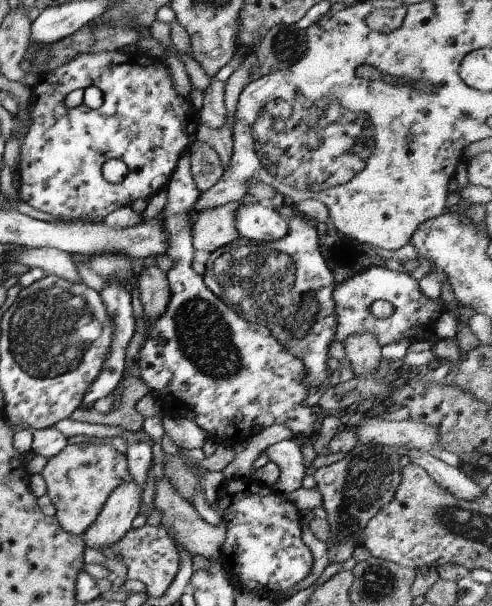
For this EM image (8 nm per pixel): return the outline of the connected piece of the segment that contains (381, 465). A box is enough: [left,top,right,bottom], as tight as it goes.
[312,443,400,569]

